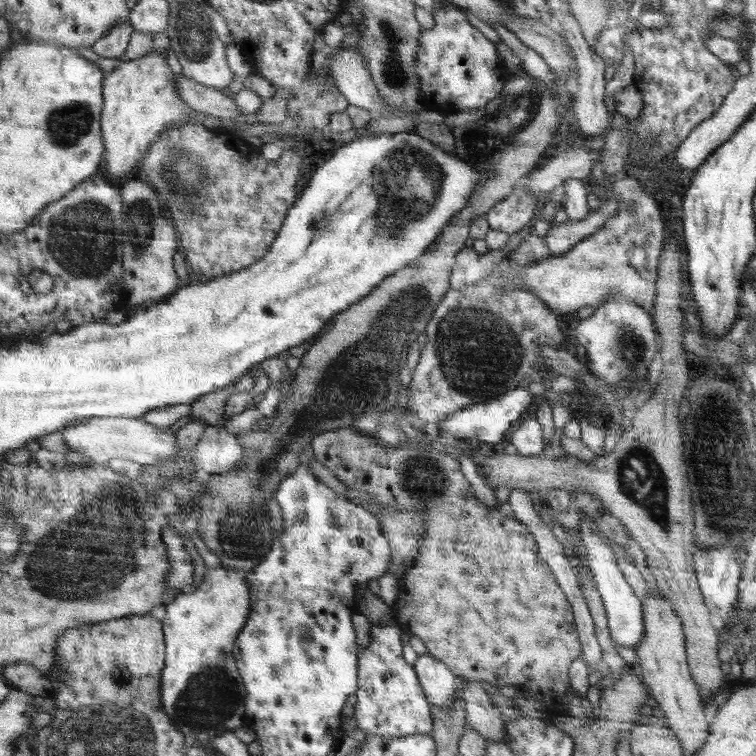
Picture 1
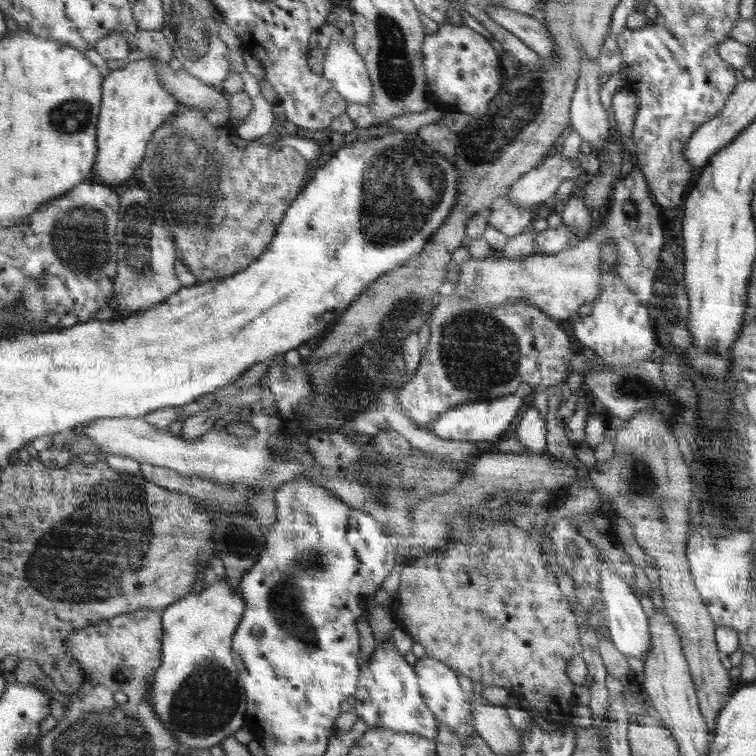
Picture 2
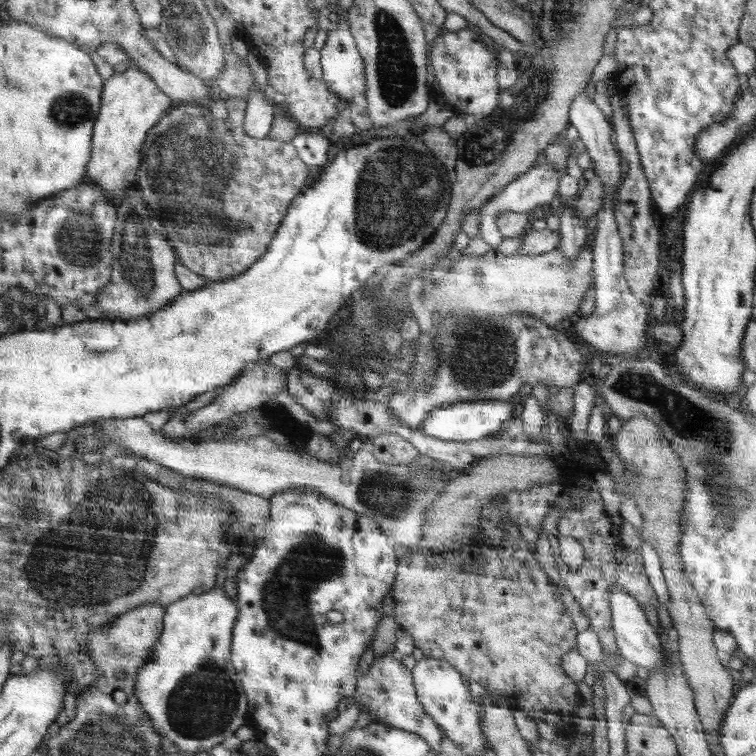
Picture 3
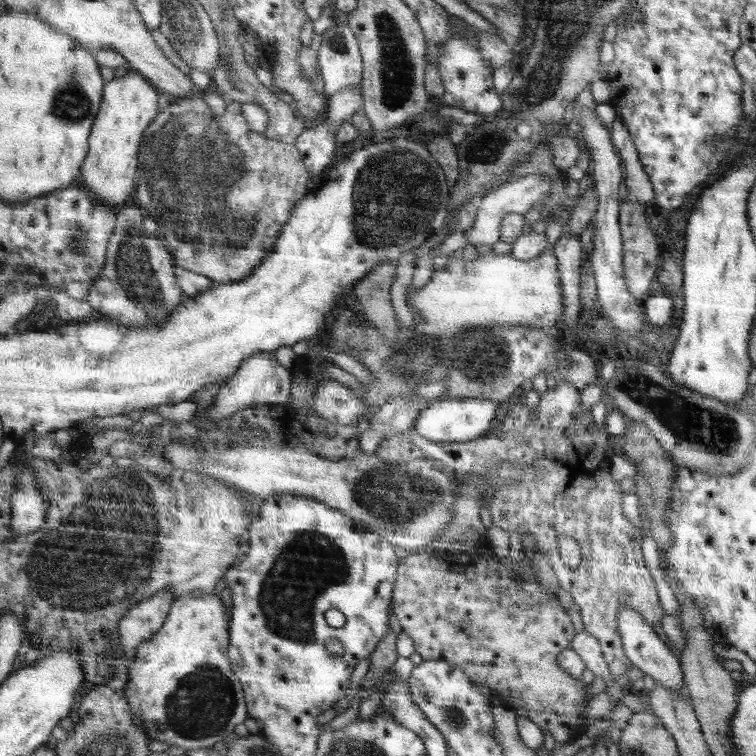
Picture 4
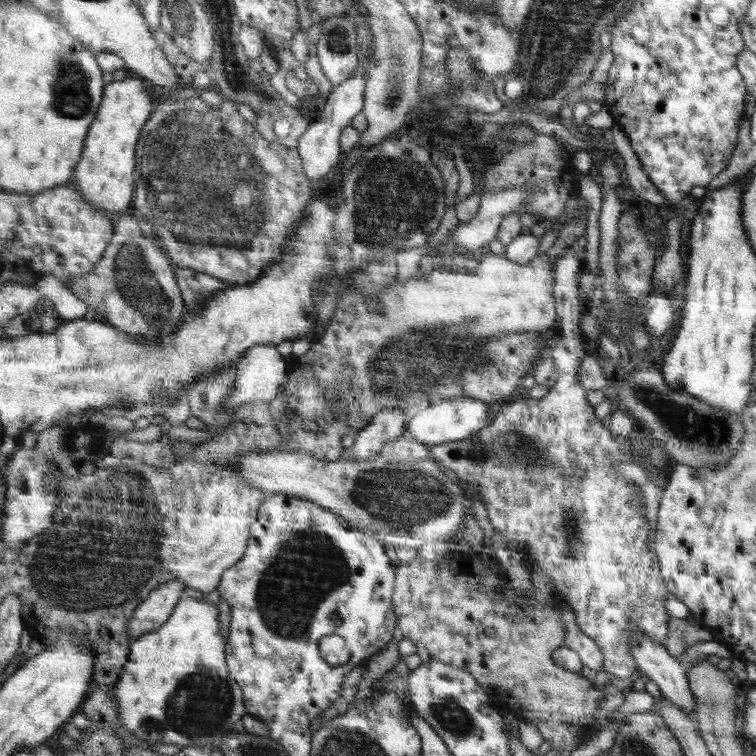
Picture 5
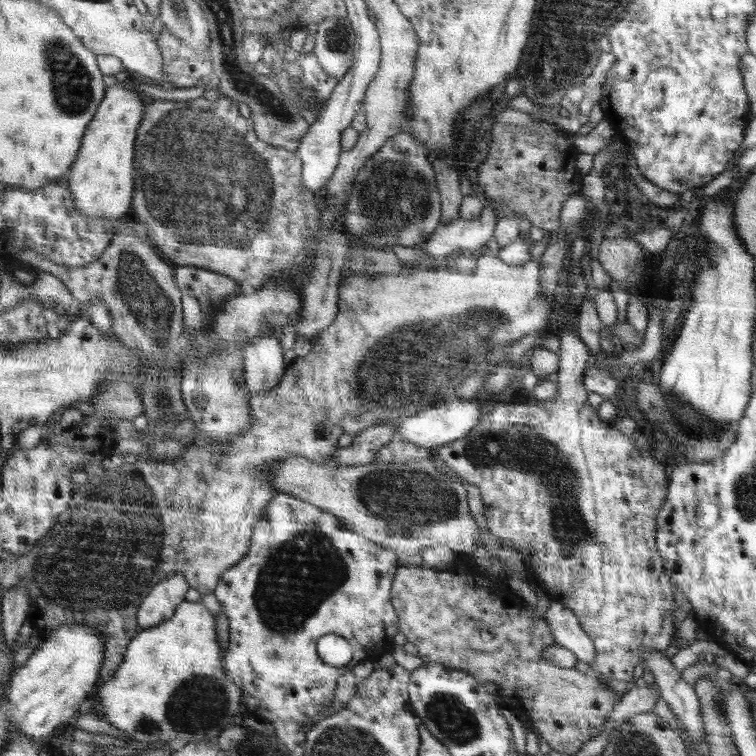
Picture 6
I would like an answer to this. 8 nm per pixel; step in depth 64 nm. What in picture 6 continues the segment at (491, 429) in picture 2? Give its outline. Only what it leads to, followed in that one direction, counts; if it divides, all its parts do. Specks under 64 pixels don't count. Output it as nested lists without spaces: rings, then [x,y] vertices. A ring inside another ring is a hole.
[[[445,400],[439,402],[431,408],[427,408],[427,412],[419,412],[403,422],[399,422],[399,426],[395,426],[395,438],[415,444],[419,448],[441,448],[443,444],[453,444],[455,440],[463,440],[463,436],[469,436],[475,426],[479,424],[479,404],[475,400]]]

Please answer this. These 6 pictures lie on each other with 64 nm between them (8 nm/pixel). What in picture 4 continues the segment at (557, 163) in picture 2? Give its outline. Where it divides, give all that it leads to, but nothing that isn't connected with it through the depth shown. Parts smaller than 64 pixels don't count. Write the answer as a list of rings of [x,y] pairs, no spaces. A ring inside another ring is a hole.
[[[535,174],[535,176],[523,176],[521,180],[509,182],[509,184],[499,184],[497,190],[485,194],[479,200],[479,210],[473,222],[473,228],[463,232],[467,238],[467,244],[485,244],[485,246],[493,246],[499,240],[499,226],[505,214],[525,214],[531,208],[537,208],[539,202],[543,202],[543,196],[547,196],[551,190],[551,178],[543,176],[543,174]]]

